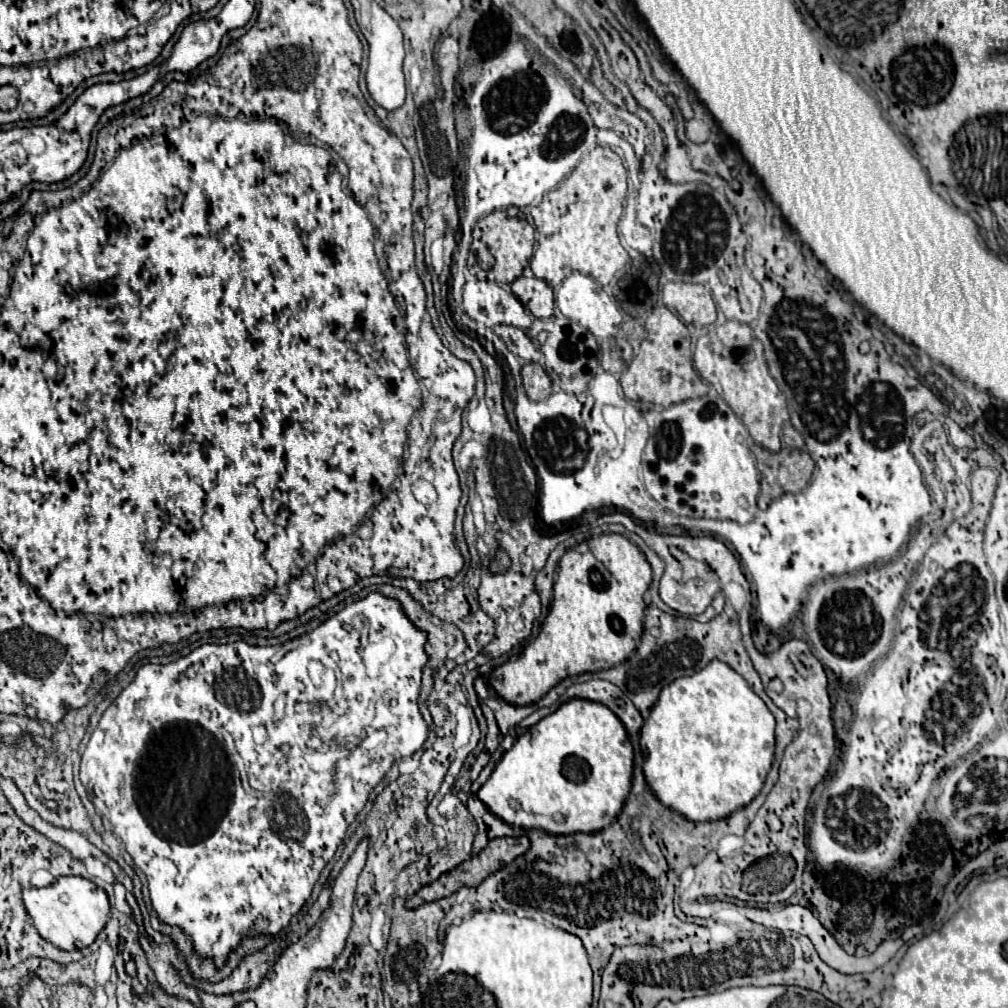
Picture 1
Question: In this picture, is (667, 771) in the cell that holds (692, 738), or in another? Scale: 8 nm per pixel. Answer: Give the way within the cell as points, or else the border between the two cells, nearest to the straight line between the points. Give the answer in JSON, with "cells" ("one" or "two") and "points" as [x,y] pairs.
{"cells":"one","points":[[680,756]]}

